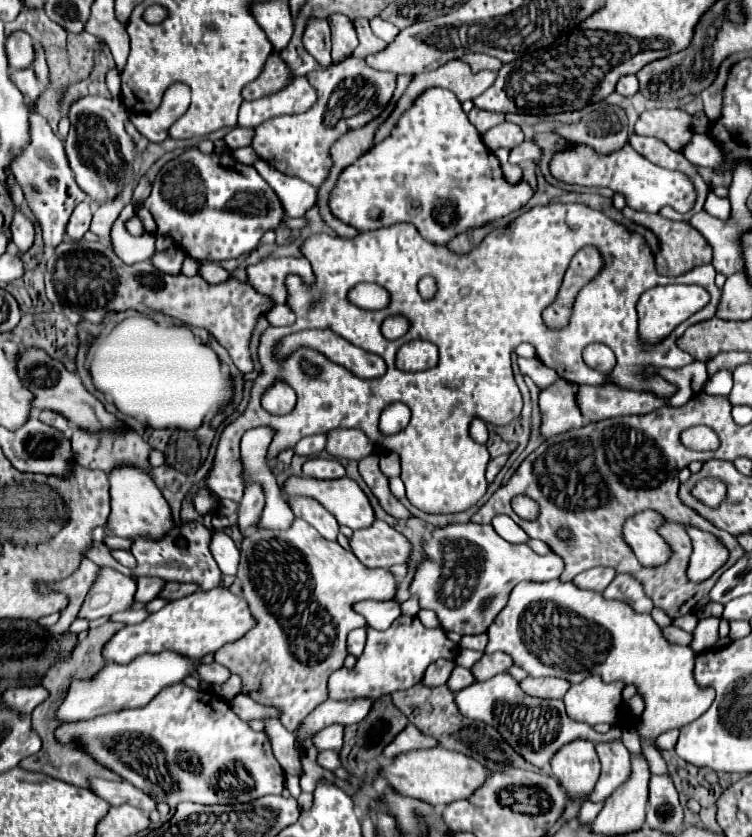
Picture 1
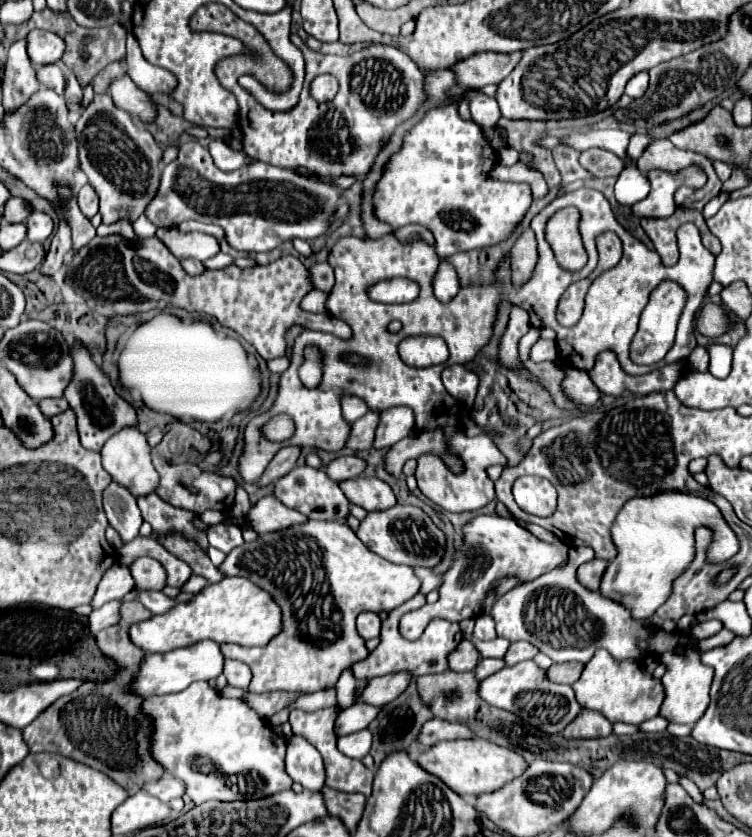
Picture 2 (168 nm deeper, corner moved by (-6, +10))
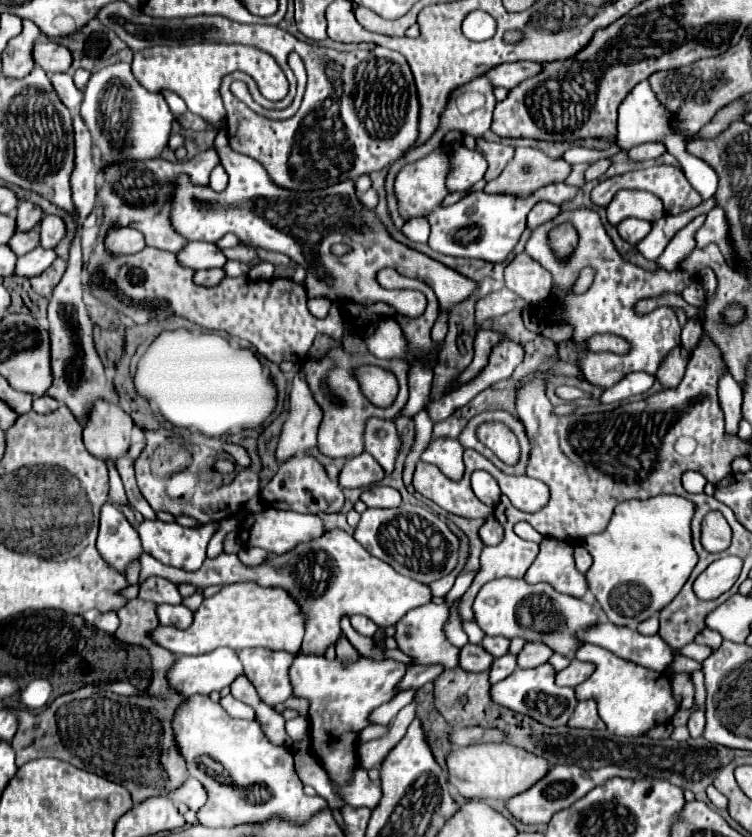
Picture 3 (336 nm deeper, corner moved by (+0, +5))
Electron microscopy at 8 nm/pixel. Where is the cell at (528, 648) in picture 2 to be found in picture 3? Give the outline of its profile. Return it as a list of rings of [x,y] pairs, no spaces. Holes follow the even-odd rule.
[[[524,644],[518,654],[518,668],[536,668],[552,656],[552,650],[546,644]]]

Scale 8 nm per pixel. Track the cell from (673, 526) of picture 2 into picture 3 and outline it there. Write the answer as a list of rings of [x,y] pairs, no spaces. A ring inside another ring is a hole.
[[[662,494],[648,500],[628,500],[616,506],[612,520],[602,534],[588,536],[586,542],[582,542],[594,558],[594,564],[586,572],[588,588],[612,624],[636,628],[640,622],[644,622],[652,614],[658,614],[664,606],[668,606],[676,598],[676,594],[680,592],[680,588],[684,586],[696,564],[690,532],[694,512],[696,512],[694,502],[674,494]]]

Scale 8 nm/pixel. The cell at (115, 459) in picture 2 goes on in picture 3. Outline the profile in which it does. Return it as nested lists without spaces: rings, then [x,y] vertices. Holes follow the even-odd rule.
[[[100,400],[94,404],[90,420],[84,426],[84,444],[102,462],[116,462],[128,454],[132,428],[132,418],[118,404]]]

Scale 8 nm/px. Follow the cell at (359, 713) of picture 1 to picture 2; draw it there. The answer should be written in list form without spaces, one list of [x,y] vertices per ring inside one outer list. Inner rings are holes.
[[[406,671],[384,675],[384,677],[374,677],[374,679],[370,679],[370,683],[364,691],[364,701],[370,705],[386,705],[386,703],[398,699],[406,691],[410,679],[412,679],[412,675]]]

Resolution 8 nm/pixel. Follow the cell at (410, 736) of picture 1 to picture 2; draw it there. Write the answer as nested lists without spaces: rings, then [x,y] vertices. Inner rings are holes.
[[[430,719],[428,723],[424,723],[422,731],[420,731],[420,743],[424,747],[432,747],[440,741],[452,741],[452,739],[472,739],[476,737],[476,733],[460,723],[450,723],[444,719]]]

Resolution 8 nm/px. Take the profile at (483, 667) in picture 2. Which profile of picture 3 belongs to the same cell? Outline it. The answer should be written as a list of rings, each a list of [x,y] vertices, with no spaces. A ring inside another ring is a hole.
[[[506,654],[506,656],[500,656],[500,658],[494,658],[494,664],[490,668],[490,682],[500,682],[504,680],[506,676],[510,676],[512,672],[516,670],[516,656],[512,654]]]

